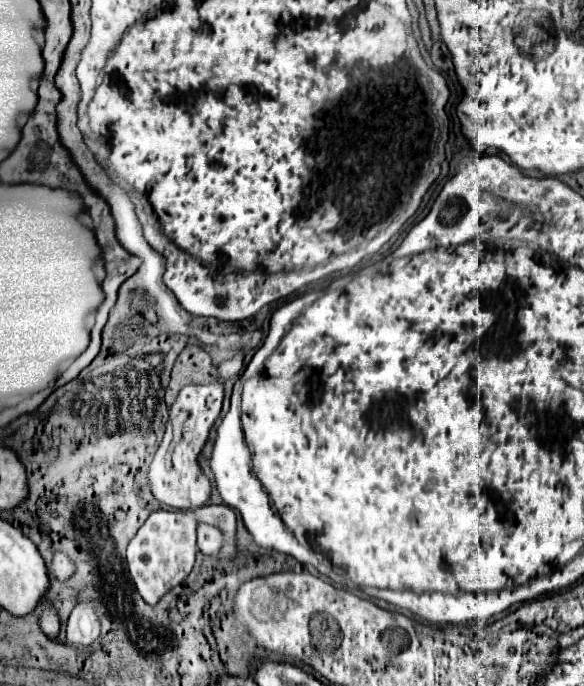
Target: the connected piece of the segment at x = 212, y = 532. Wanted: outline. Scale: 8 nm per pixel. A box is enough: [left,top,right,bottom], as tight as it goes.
[198,523,224,555]

